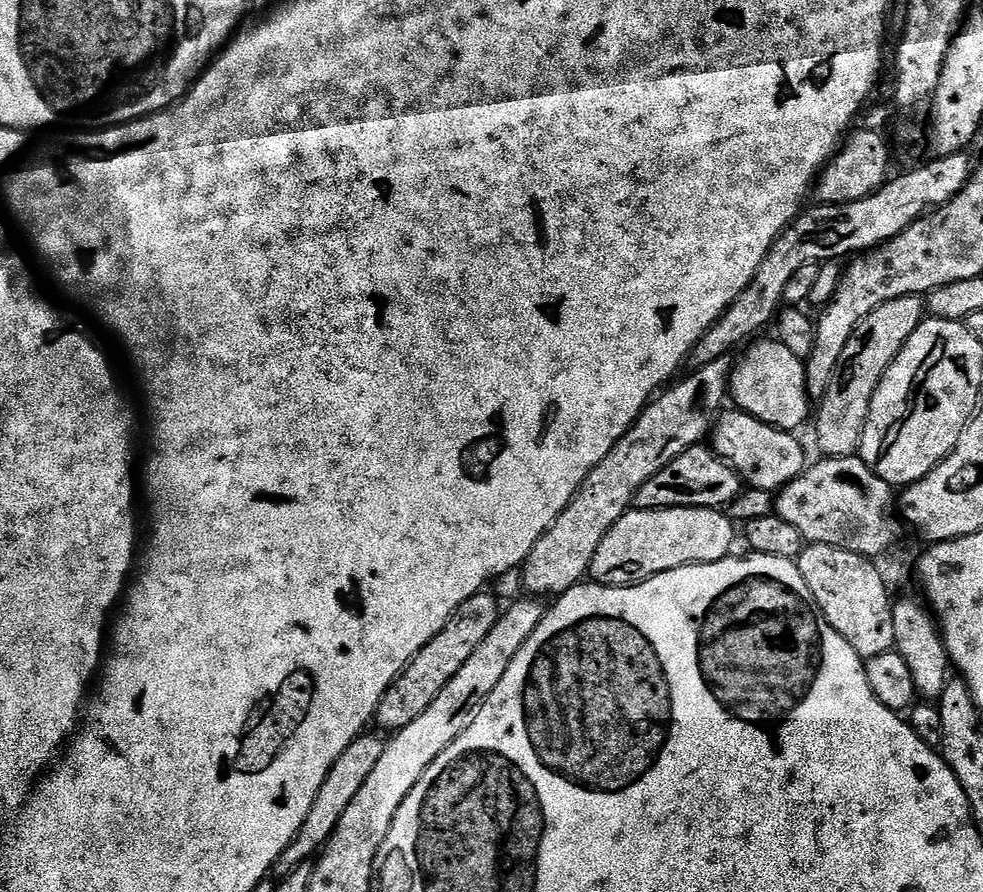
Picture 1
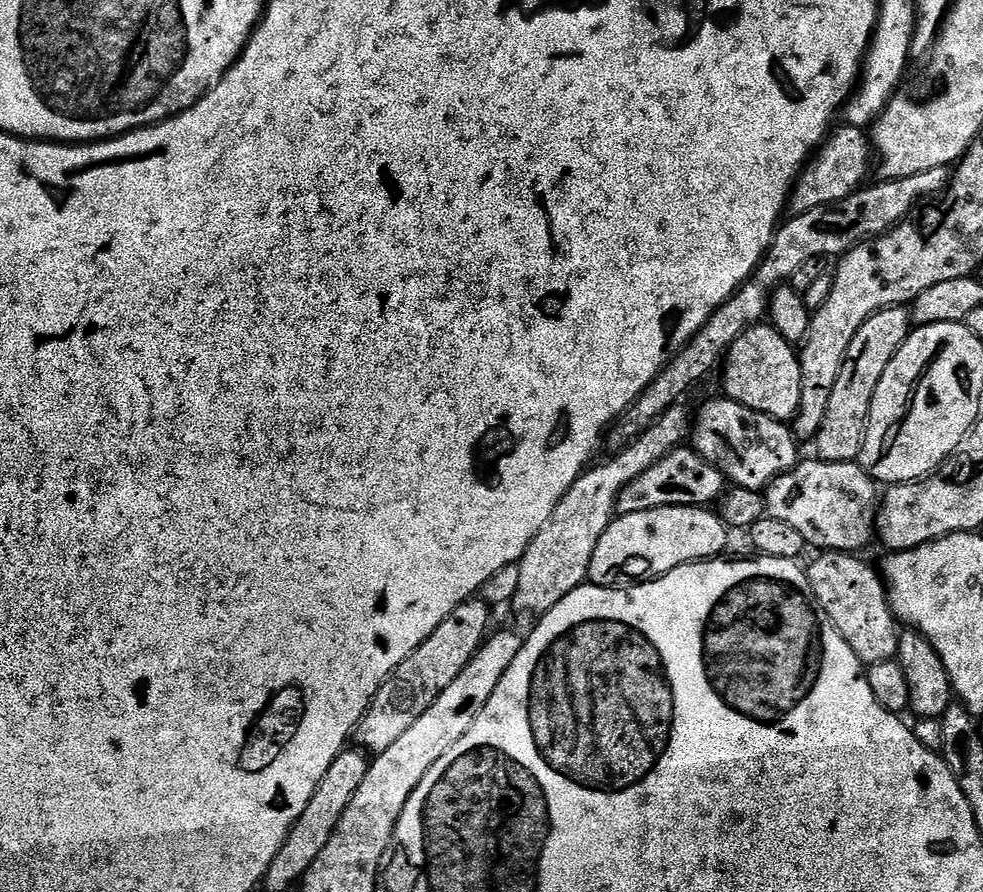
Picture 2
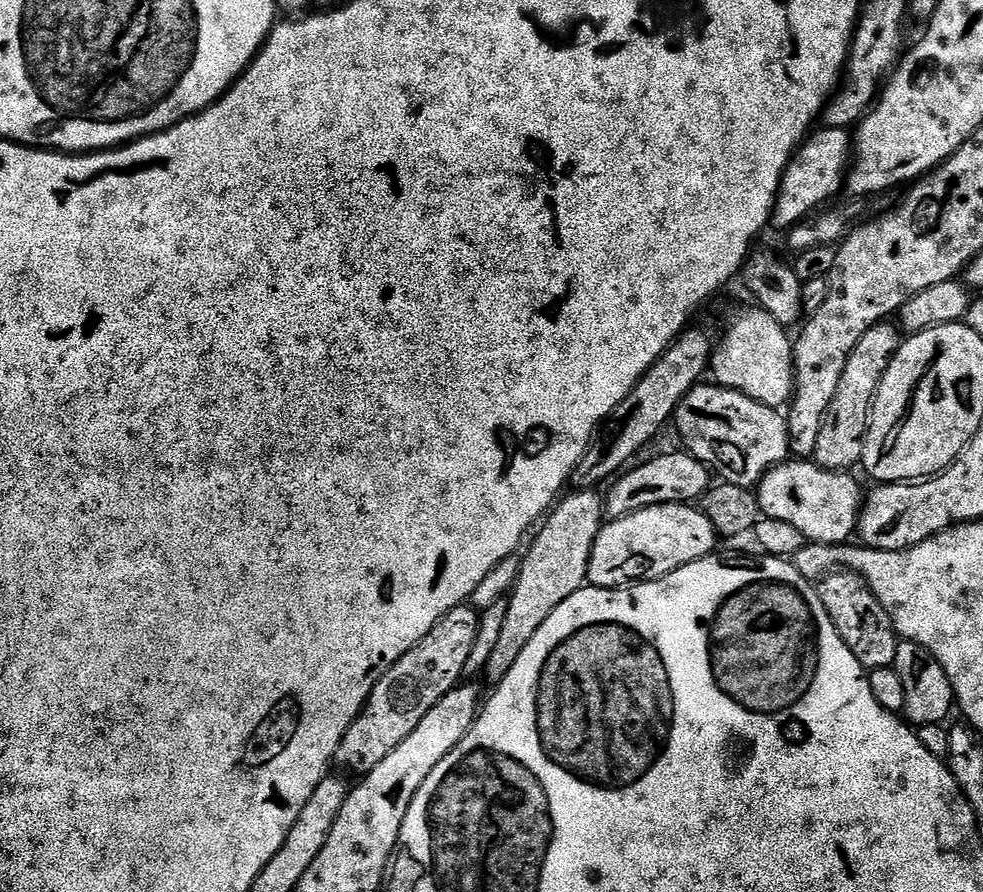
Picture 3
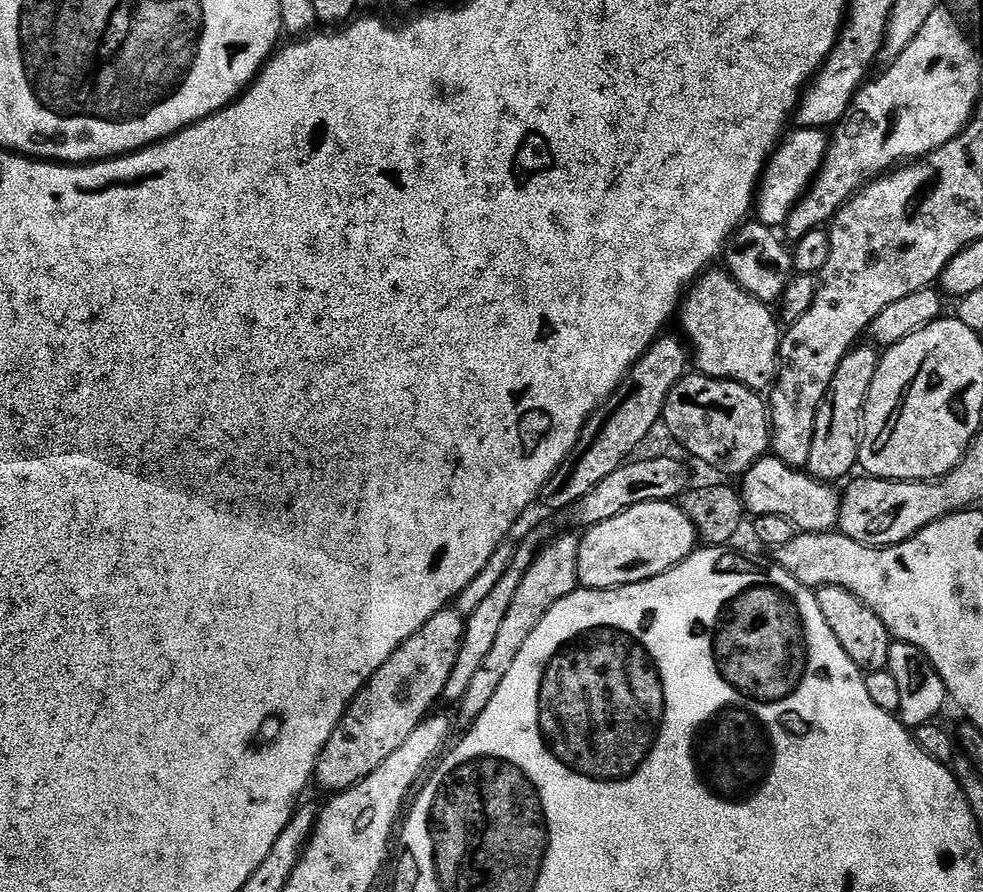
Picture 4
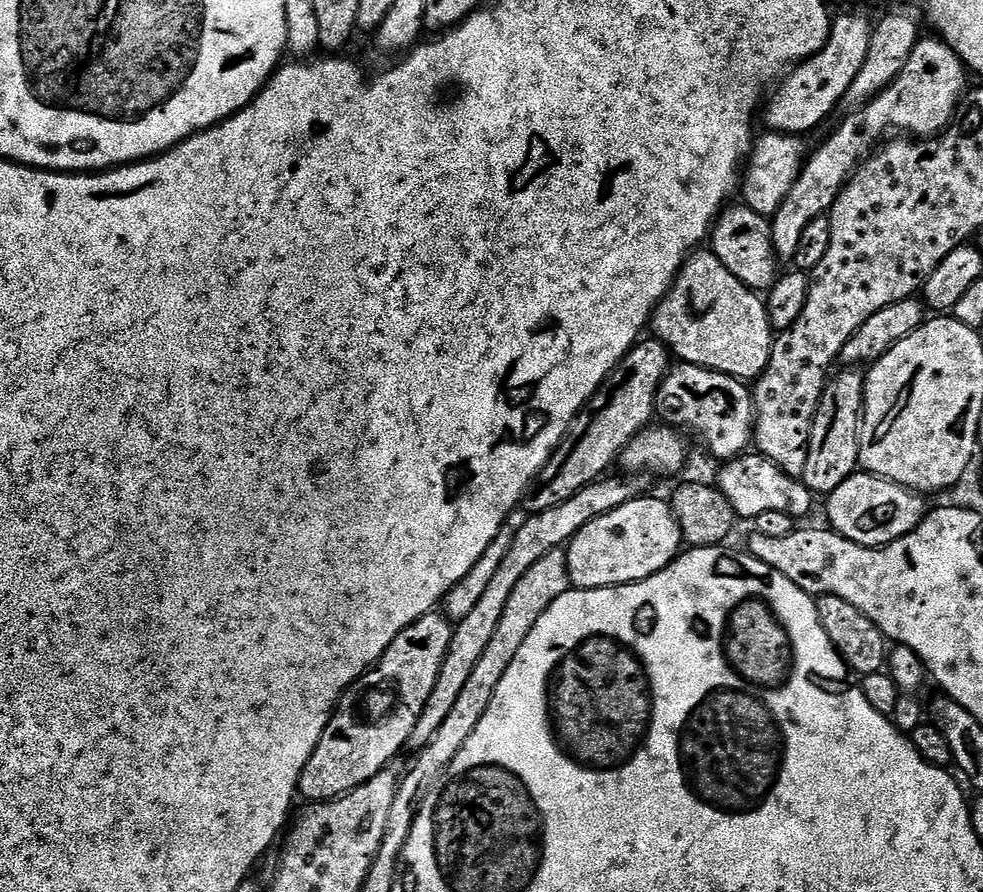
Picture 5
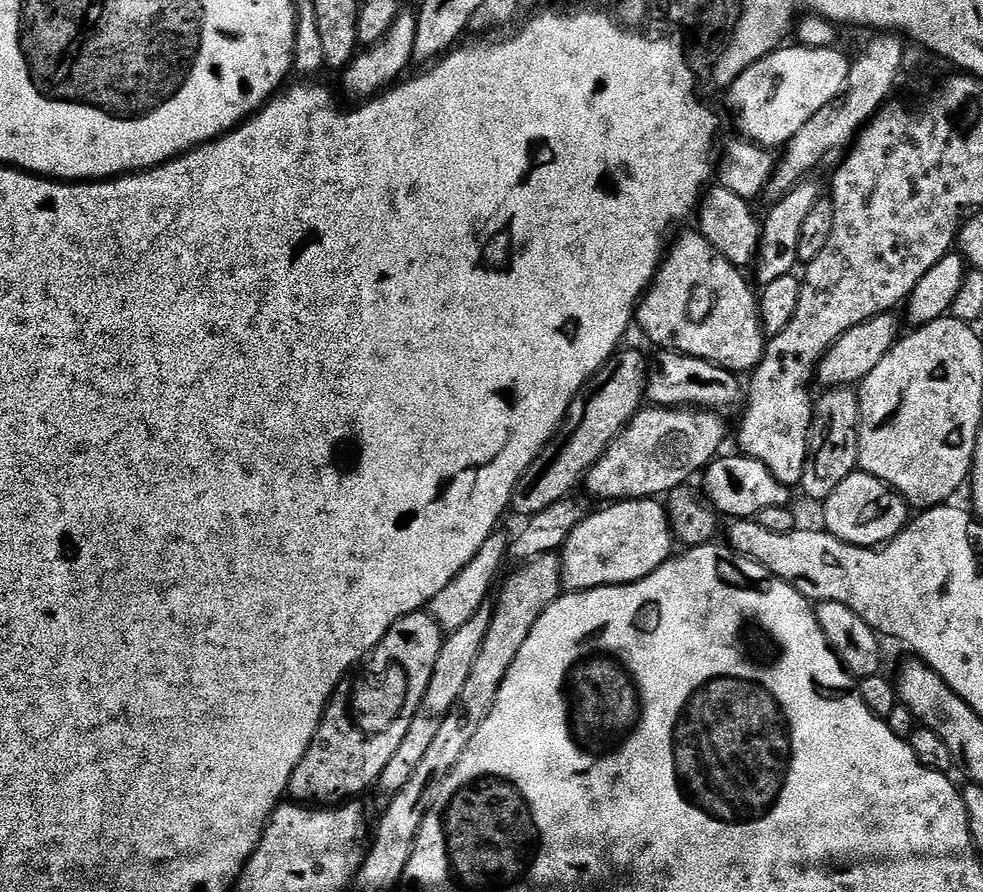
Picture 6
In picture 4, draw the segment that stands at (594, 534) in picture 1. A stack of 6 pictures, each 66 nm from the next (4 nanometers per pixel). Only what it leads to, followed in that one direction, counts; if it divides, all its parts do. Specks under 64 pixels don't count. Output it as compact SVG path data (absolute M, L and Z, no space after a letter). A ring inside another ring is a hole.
M564 536L553 539L541 548L540 553L534 558L530 570L526 570L526 578L522 578L522 586L518 586L518 591L514 594L514 602L510 602L510 610L506 613L505 620L498 630L498 635L494 641L494 647L486 657L486 662L474 670L474 678L470 681L470 686L466 689L466 694L458 701L460 708L460 720L464 726L470 726L480 717L482 710L490 706L494 699L494 694L498 694L498 686L502 686L502 678L510 671L510 666L514 666L514 658L522 651L522 646L530 634L550 614L550 610L562 598L566 598L571 592L577 591L580 579L578 578L578 550L580 549L580 536Z

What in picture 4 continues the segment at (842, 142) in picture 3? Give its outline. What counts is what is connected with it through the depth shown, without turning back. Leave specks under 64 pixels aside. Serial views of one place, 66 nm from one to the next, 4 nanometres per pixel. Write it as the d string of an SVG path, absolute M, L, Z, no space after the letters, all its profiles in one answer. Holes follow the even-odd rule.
M796 126L785 131L768 163L764 165L764 175L760 177L758 195L754 201L754 216L762 226L773 230L783 229L794 206L808 193L808 187L820 173L820 167L828 153L829 139L829 133L823 128Z

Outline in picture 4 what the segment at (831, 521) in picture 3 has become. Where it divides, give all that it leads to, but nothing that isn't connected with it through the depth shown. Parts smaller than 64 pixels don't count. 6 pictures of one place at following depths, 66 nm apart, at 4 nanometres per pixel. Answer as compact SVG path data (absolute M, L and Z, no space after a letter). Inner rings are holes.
M769 454L754 462L754 466L750 466L750 470L744 473L742 483L744 485L739 485L738 491L744 498L745 509L753 517L778 514L778 518L786 518L786 522L790 522L800 532L830 532L839 525L841 493L835 492L831 483L809 476L807 471L786 466L786 462L782 462L777 456Z

